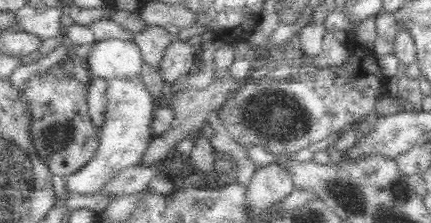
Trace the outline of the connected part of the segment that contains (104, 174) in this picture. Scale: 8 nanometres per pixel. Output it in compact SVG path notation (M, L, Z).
M141 75L116 77L105 82L105 116L99 149L81 170L65 178L71 190L83 194L97 192L119 170L142 164L144 154L153 140L151 124L156 104L152 96Z

